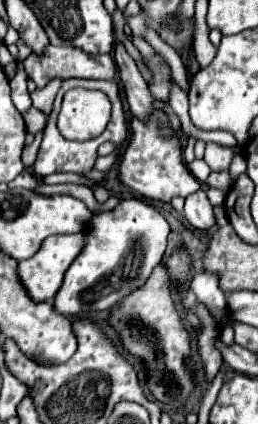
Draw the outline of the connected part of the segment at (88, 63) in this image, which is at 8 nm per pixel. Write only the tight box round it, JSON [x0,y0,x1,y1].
[23,45,115,89]

